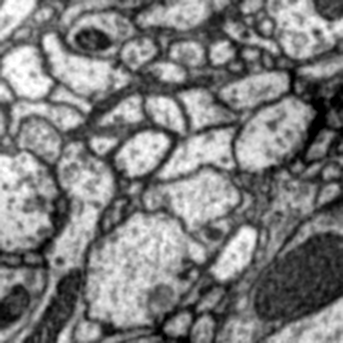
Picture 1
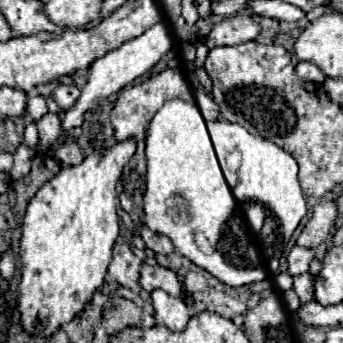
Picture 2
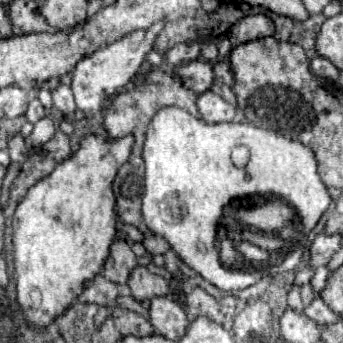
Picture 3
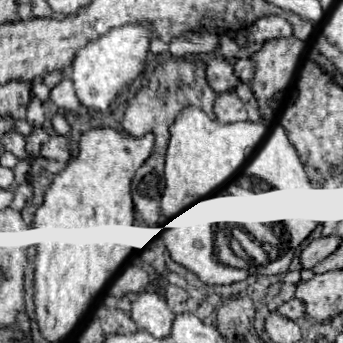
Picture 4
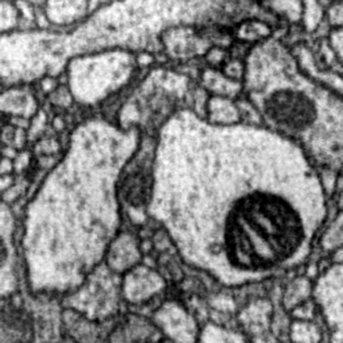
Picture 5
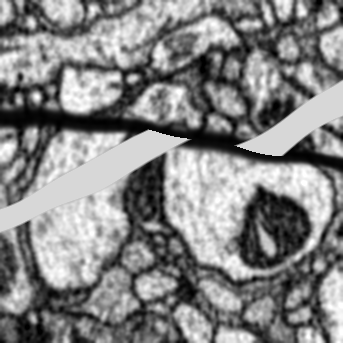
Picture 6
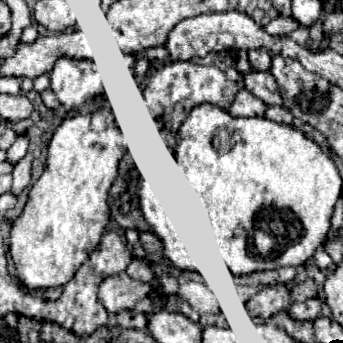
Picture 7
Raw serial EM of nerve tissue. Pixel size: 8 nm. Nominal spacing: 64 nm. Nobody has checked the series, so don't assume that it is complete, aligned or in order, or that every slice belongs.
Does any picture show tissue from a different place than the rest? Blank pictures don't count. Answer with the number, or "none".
1

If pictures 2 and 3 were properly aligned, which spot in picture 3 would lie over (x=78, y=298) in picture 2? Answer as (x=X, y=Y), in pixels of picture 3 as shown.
(x=70, y=301)

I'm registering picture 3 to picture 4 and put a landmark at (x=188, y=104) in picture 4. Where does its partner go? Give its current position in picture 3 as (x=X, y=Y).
(x=175, y=105)

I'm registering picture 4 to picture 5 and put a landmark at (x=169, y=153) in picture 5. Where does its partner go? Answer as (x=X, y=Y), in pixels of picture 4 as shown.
(x=185, y=154)

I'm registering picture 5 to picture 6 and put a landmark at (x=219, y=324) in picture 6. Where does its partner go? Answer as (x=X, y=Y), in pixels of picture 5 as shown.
(x=210, y=324)

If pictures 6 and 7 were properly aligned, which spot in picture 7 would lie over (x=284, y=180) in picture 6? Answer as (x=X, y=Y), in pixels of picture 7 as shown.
(x=287, y=179)

